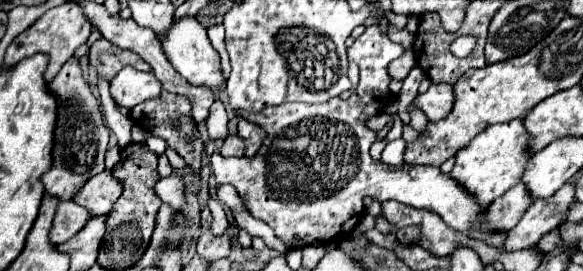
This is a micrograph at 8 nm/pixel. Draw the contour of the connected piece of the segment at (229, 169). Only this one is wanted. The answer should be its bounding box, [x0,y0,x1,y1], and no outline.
[210,19,506,249]

